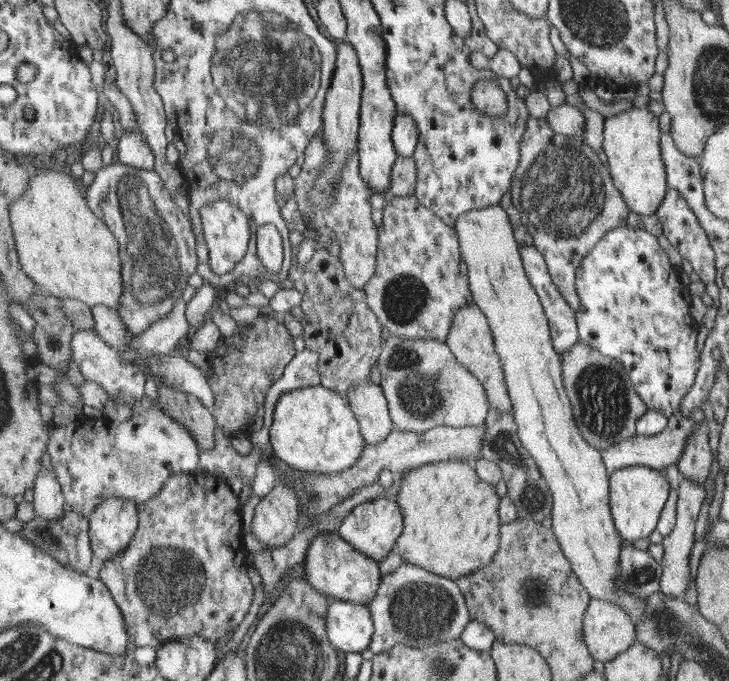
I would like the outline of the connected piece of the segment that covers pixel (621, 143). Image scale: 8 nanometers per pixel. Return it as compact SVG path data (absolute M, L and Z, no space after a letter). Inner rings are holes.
M631 107L603 120L603 150L614 185L621 191L629 208L638 215L654 214L665 194L664 162L657 144L657 118L647 108Z

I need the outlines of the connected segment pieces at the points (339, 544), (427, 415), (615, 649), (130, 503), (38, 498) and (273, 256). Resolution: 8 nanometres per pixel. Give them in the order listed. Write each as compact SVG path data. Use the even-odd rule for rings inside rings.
M338 532L319 534L307 552L304 561L305 574L311 586L332 598L369 605L377 596L380 584L384 578L379 568L379 561L357 550L351 543L345 541Z
M390 334L377 365L396 429L421 433L438 426L479 427L491 416L484 384L461 365L448 343Z
M591 598L584 618L584 633L595 660L615 660L639 641L639 629L631 615L615 601Z
M123 497L105 499L105 502L88 517L93 556L100 558L104 563L133 542L140 526L137 502Z
M44 468L39 471L37 483L34 488L35 515L45 517L49 521L61 519L67 510L66 498L63 487L57 479L57 473L53 468Z
M266 225L259 229L257 235L257 254L263 260L265 267L271 271L271 276L282 270L284 264L284 241L280 231L274 225Z

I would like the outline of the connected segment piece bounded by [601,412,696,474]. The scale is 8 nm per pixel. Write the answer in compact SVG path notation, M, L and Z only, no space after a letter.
M677 412L667 419L666 425L660 433L650 437L636 434L631 439L623 440L623 442L609 446L609 448L603 448L601 453L603 453L603 460L609 469L609 474L613 474L616 470L623 467L635 465L646 466L660 471L665 466L669 466L669 464L676 464L679 456L681 456L681 452L683 452L683 448L685 448L685 440L691 436L695 424L693 420L681 416Z

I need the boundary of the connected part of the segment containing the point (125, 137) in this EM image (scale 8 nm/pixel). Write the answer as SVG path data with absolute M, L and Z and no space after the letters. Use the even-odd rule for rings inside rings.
M137 125L135 131L129 131L129 133L124 133L123 130L118 143L118 152L118 160L125 165L149 171L155 168L155 152L140 125Z

